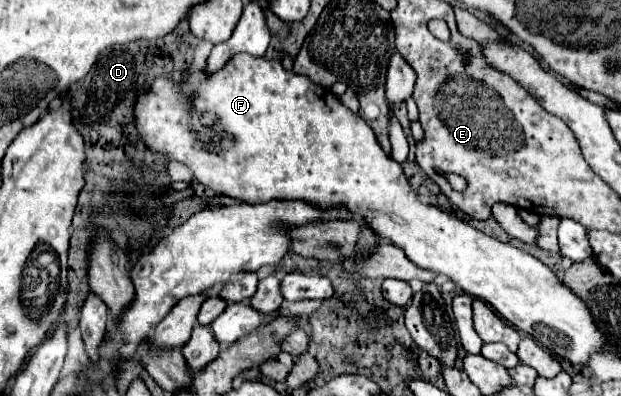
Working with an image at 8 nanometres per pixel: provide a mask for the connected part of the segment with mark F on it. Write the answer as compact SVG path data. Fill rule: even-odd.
M236 53L216 73L206 73L202 69L186 75L186 81L174 81L170 75L162 75L150 85L150 91L138 93L132 113L138 137L146 149L156 155L164 155L168 161L178 161L190 167L196 181L214 193L252 205L272 199L308 201L310 205L318 205L322 211L332 211L342 205L352 217L360 217L360 221L366 223L380 239L400 247L412 263L422 269L442 273L462 287L464 293L484 299L508 323L528 333L536 343L540 341L540 345L554 355L568 359L572 365L586 365L590 351L604 349L604 339L600 337L588 307L572 291L568 291L544 263L508 243L484 235L438 207L420 203L404 175L402 165L382 151L372 127L366 125L358 113L344 107L330 89L316 85L306 75L286 71L280 61ZM190 91L200 93L198 99L194 99L194 113ZM208 127L214 133L226 133L226 137L218 141L218 147L214 143L208 145Z

